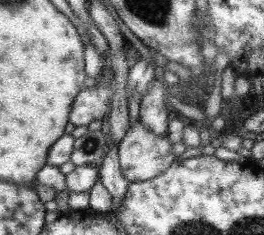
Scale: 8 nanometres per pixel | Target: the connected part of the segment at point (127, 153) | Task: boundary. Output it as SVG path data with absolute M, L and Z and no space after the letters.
M138 120L119 142L119 166L129 183L145 182L166 171L176 156L166 135L151 134Z

